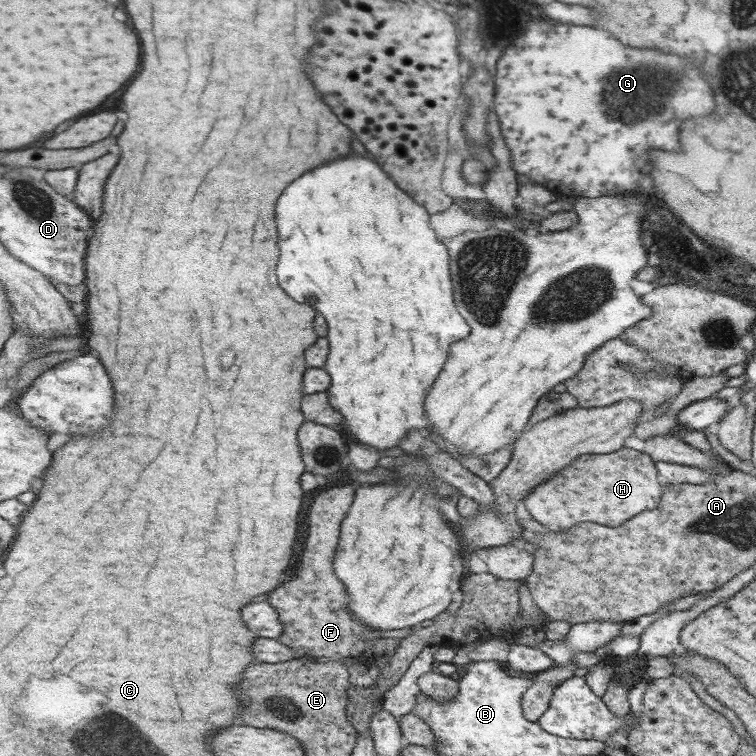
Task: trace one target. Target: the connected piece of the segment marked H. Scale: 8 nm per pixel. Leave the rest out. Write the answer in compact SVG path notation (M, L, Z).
M623 446L609 454L582 454L570 466L549 480L538 484L537 488L526 494L522 510L549 531L567 530L579 522L597 522L615 528L643 510L653 510L662 498L663 486L658 481L654 460L650 455Z

